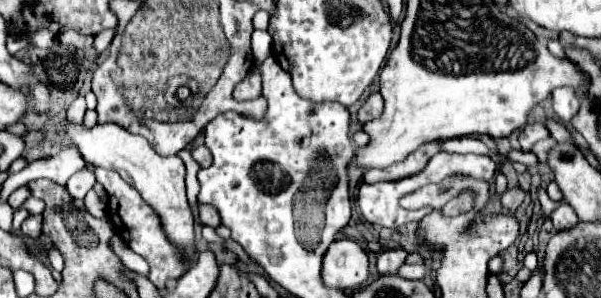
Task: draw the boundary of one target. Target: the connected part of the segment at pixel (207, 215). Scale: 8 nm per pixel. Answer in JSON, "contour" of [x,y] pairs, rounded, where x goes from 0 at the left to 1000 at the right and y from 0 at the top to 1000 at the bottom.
{"contour":[[[334,688],[334,695],[331,695],[331,735],[334,735],[338,755],[348,755],[348,762],[354,762],[354,768],[361,768],[361,762],[368,755],[368,735],[364,735],[364,721],[358,715],[354,695]]]}

